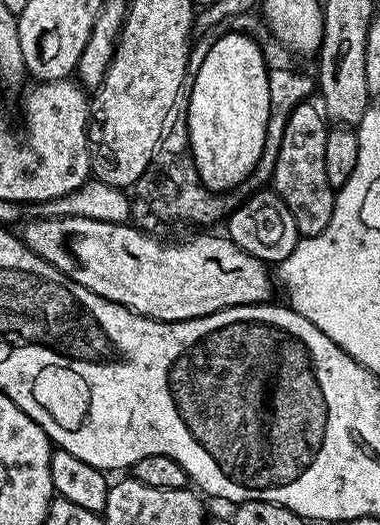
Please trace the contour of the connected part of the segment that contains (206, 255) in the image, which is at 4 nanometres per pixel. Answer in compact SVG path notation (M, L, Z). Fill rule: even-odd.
M61 216L53 218L54 219L34 219L23 231L20 231L21 238L24 240L26 246L36 252L44 261L48 261L48 265L57 267L58 270L64 272L67 279L84 285L92 293L96 293L108 301L124 304L128 310L135 311L137 315L143 315L149 319L159 319L165 323L175 323L176 321L211 315L212 313L223 311L229 307L243 307L244 305L252 305L253 303L265 303L271 298L270 279L272 283L272 275L271 272L270 275L266 272L269 271L267 264L261 263L256 257L252 257L248 253L241 251L225 234L198 235L195 239L188 240L187 243L161 243L161 241L163 241L161 238L155 237L153 234L149 234L137 226L135 226L135 228L130 227L131 224L129 222L109 223L108 221L85 219L80 216Z

